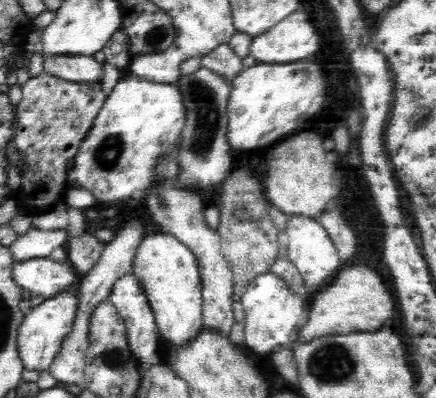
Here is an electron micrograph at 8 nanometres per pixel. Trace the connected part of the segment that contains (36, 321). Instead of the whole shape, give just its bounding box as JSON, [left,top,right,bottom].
[17,289,78,372]

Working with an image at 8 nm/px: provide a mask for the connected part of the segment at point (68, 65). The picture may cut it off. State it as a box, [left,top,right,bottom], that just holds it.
[44,55,104,84]

